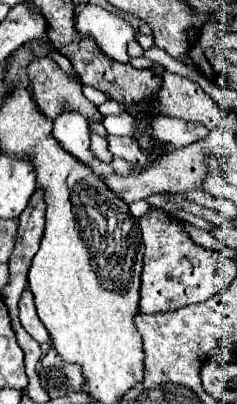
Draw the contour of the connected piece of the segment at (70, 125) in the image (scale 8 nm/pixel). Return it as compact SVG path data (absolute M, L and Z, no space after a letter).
M62 109L62 113L54 121L52 135L60 141L60 145L68 153L72 153L76 159L86 163L96 175L106 177L106 175L118 173L118 167L106 165L90 153L88 149L90 147L90 127L88 127L86 117L82 117L80 113L74 113L72 109Z

